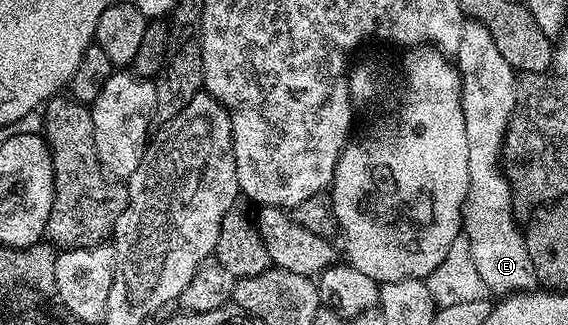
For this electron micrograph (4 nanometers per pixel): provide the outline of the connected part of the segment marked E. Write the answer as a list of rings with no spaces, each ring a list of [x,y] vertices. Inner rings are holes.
[[[469,18],[463,26],[460,44],[455,55],[455,65],[461,78],[461,103],[463,104],[464,124],[466,125],[467,158],[468,158],[468,188],[461,209],[462,229],[467,236],[470,255],[475,268],[479,271],[488,291],[497,292],[499,296],[512,293],[524,293],[536,289],[539,284],[535,264],[531,254],[527,252],[524,233],[517,226],[513,216],[515,211],[512,201],[512,190],[508,177],[505,175],[501,149],[504,146],[506,128],[509,126],[510,116],[517,103],[517,74],[513,66],[503,59],[498,48],[496,35],[489,30],[479,18]]]

